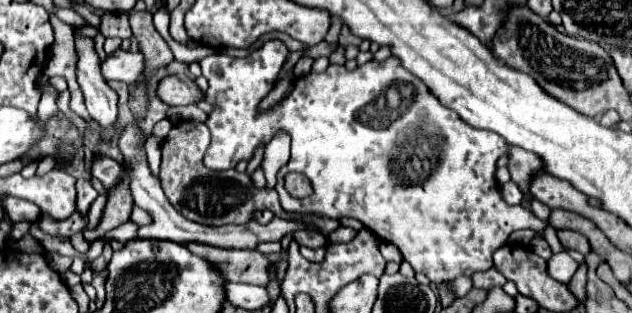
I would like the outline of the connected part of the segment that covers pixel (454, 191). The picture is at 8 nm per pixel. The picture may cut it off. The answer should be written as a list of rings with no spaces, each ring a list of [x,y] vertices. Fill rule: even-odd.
[[[269,40],[247,58],[211,54],[199,62],[203,68],[203,76],[209,80],[207,102],[217,106],[217,110],[209,114],[205,122],[211,130],[211,144],[203,160],[205,166],[213,170],[235,168],[241,160],[249,160],[259,144],[267,144],[277,130],[285,130],[291,136],[291,158],[281,168],[281,174],[277,174],[277,192],[281,206],[287,212],[317,212],[335,220],[349,216],[363,222],[365,228],[375,232],[381,240],[395,244],[401,250],[403,258],[413,266],[413,270],[423,272],[433,284],[489,270],[493,266],[493,252],[503,246],[509,234],[515,230],[535,230],[539,236],[543,234],[547,222],[535,218],[527,208],[509,206],[501,198],[495,180],[495,164],[501,156],[505,156],[509,144],[499,134],[465,126],[465,122],[461,122],[461,118],[457,118],[453,110],[445,110],[445,106],[437,104],[437,98],[433,98],[433,94],[425,90],[423,82],[417,82],[413,74],[401,70],[401,66],[397,66],[397,58],[393,56],[385,62],[371,60],[363,66],[357,66],[353,72],[337,64],[331,64],[321,74],[309,72],[297,78],[297,88],[281,106],[259,114],[257,104],[267,96],[267,92],[271,92],[273,82],[281,72],[287,56],[289,50],[281,40]],[[397,84],[407,84],[413,88],[413,102],[409,111],[414,114],[411,118],[401,116],[399,120],[395,120],[393,128],[375,128],[369,118],[365,120],[361,116],[361,112],[387,88]],[[287,172],[303,172],[313,184],[313,194],[309,198],[289,196],[289,192],[283,188],[283,178]]]

